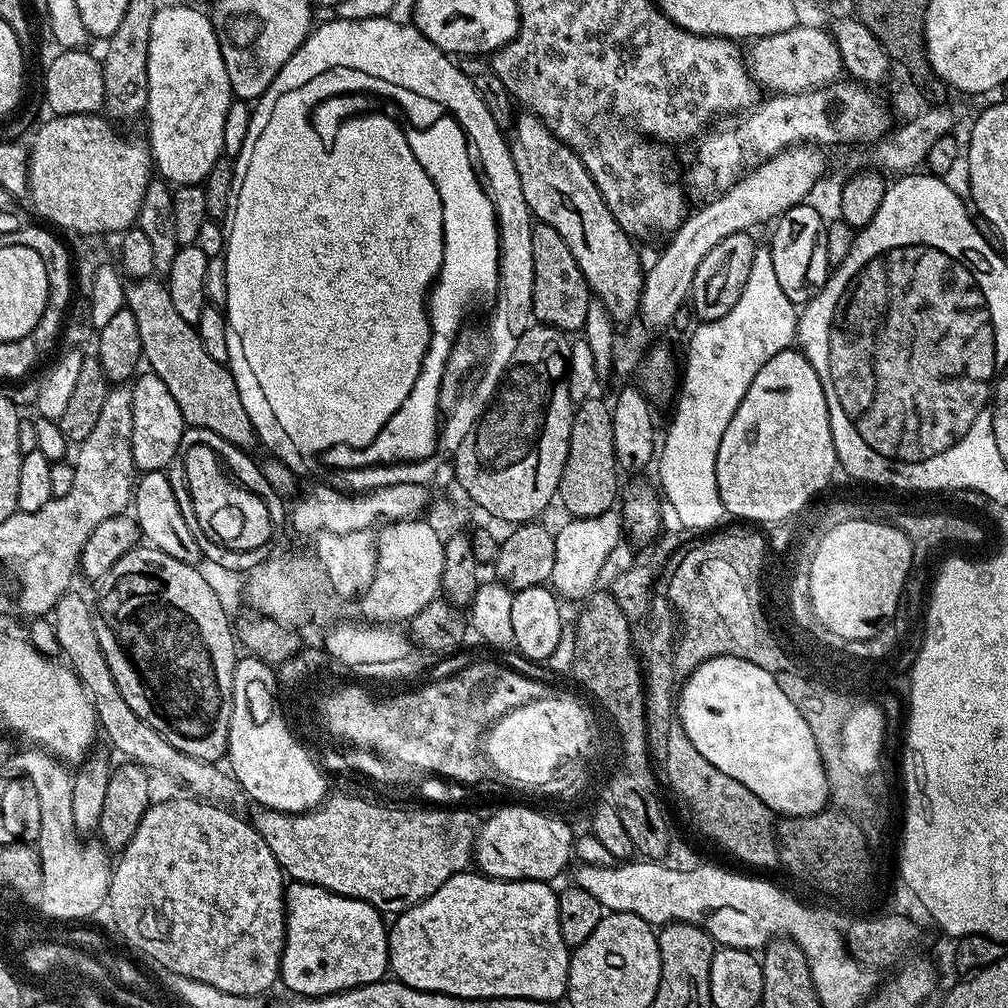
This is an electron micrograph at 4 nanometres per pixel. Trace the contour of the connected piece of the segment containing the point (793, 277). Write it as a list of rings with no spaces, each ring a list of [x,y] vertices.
[[[805,202],[796,204],[783,216],[775,221],[776,229],[772,232],[770,247],[774,258],[774,275],[778,277],[778,283],[782,286],[786,298],[797,306],[803,306],[814,298],[822,290],[822,286],[827,282],[830,275],[830,265],[828,262],[828,251],[826,250],[826,220],[820,217],[820,212],[816,208],[811,208],[811,203]]]

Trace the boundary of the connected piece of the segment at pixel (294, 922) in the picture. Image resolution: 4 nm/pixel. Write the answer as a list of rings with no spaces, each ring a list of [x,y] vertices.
[[[292,882],[284,893],[284,953],[280,980],[297,997],[332,996],[351,988],[379,984],[389,975],[388,928],[373,904],[339,896],[316,884]]]

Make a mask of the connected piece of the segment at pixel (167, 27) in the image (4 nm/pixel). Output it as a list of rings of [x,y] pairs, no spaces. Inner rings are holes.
[[[168,4],[157,7],[150,29],[149,46],[149,98],[146,111],[148,136],[146,143],[155,171],[169,185],[203,185],[214,170],[214,162],[222,158],[224,127],[228,124],[228,111],[234,105],[230,74],[226,74],[226,62],[222,58],[216,27],[207,11],[199,12],[188,4]]]

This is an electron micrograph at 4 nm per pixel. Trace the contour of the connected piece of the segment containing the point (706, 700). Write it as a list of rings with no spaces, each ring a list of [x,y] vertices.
[[[715,656],[709,660],[704,660],[697,668],[693,668],[687,673],[684,689],[678,692],[678,724],[684,732],[686,738],[693,743],[694,748],[706,758],[712,766],[722,770],[722,773],[728,774],[730,778],[740,782],[742,786],[746,786],[748,791],[752,791],[757,795],[764,805],[771,809],[773,813],[780,814],[784,812],[794,818],[801,815],[800,804],[820,804],[826,800],[826,778],[827,772],[823,766],[822,754],[815,748],[812,742],[812,736],[809,736],[808,728],[804,727],[804,721],[800,720],[800,716],[795,715],[794,704],[784,699],[782,690],[778,687],[778,682],[774,682],[774,678],[770,674],[766,674],[766,670],[761,670],[757,666],[753,669],[753,663],[749,663],[737,656]]]

